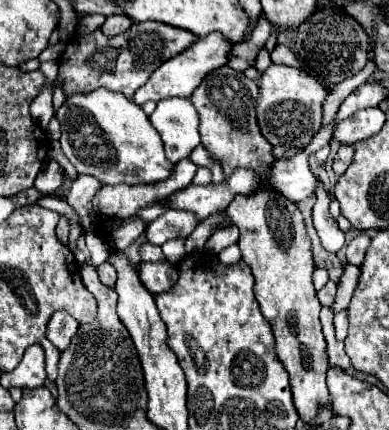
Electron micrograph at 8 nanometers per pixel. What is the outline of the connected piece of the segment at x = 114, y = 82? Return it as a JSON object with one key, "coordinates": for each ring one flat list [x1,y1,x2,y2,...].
{"coordinates":[[162,22,132,24,124,34,106,38,102,30,92,34,78,34,70,40,64,54,60,56,60,70,54,86,62,86,66,98,80,92,92,92,94,88,108,88,132,98,134,92,146,84,150,74,172,56,180,54,194,44,194,34,180,28,170,28]]}

